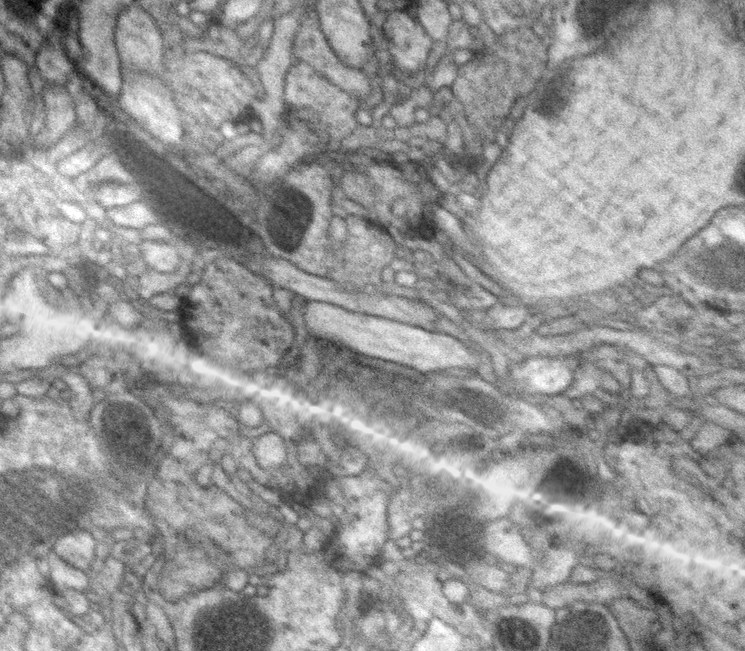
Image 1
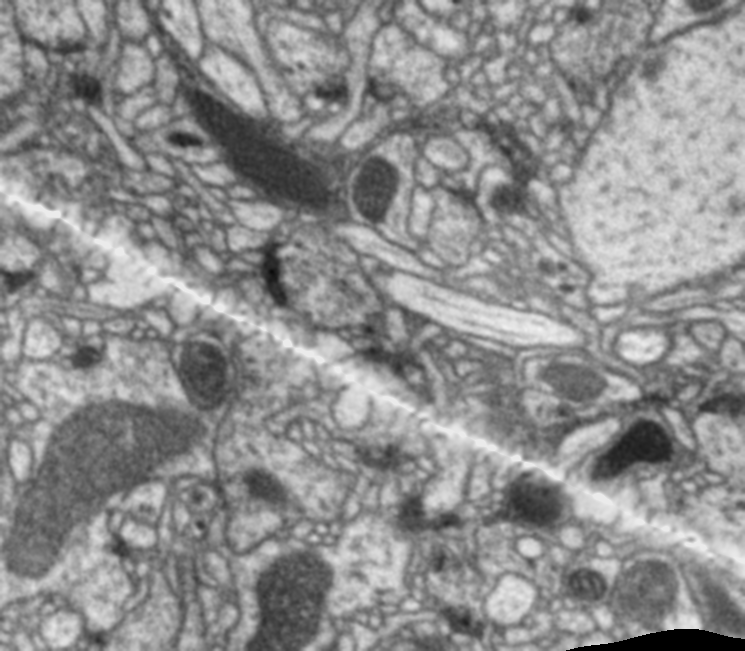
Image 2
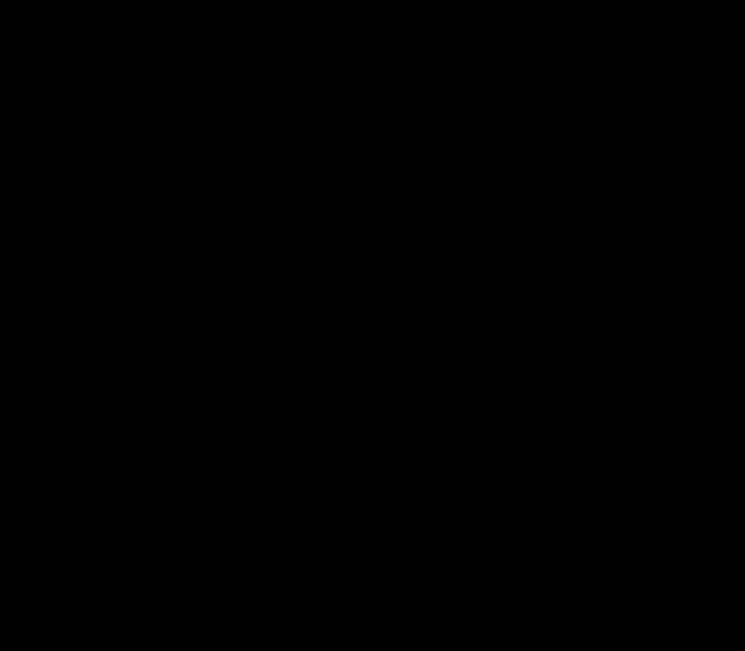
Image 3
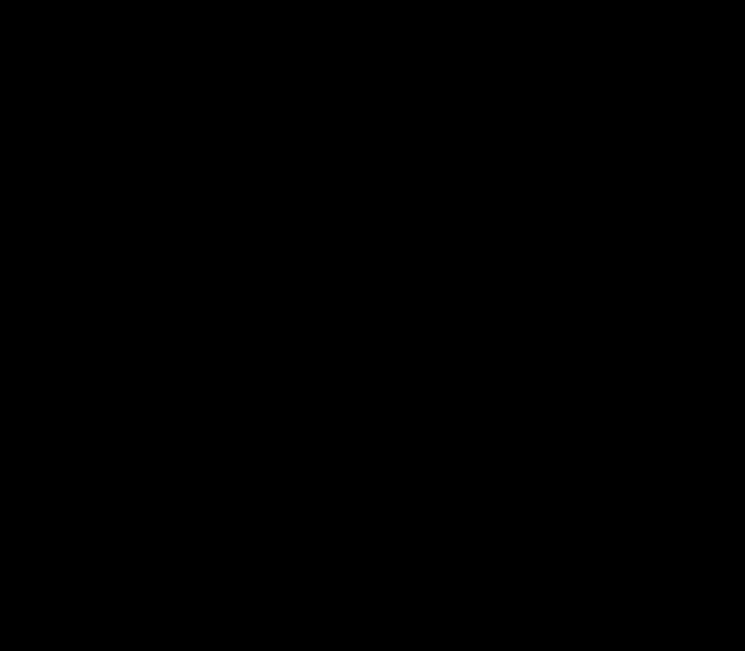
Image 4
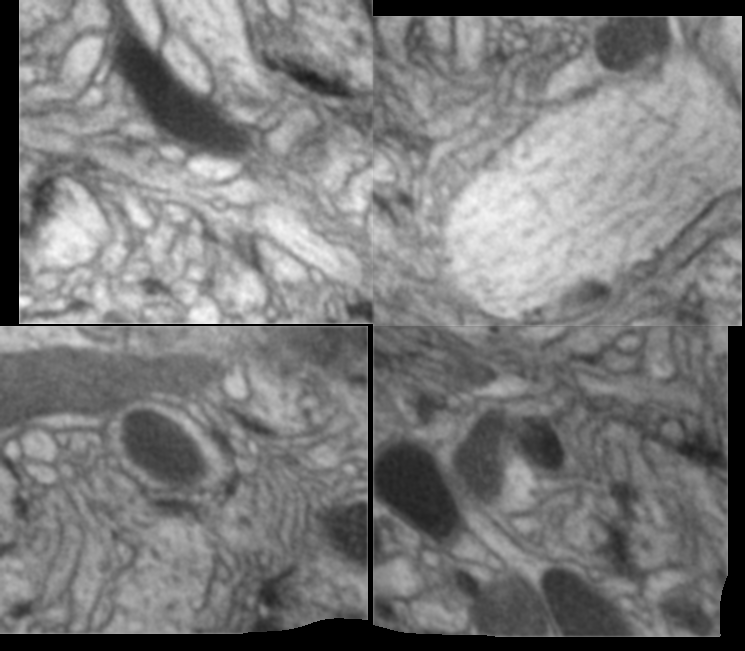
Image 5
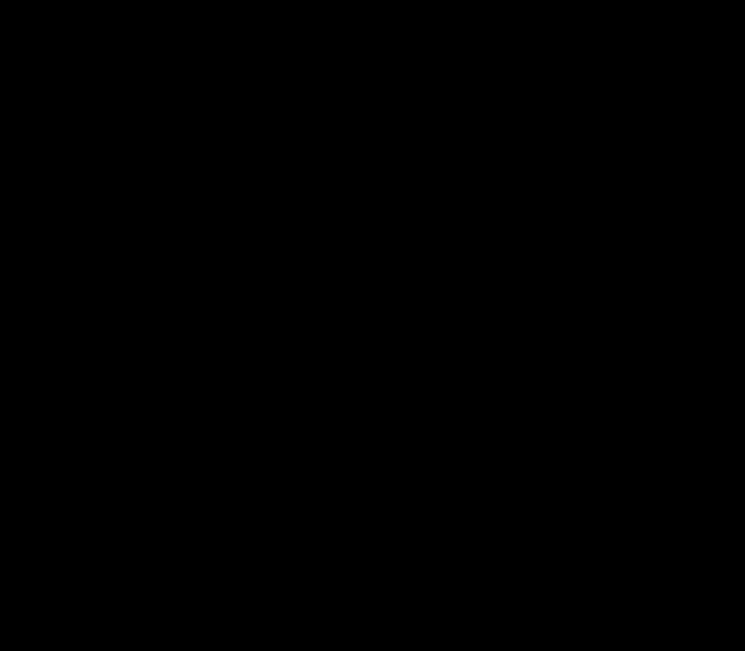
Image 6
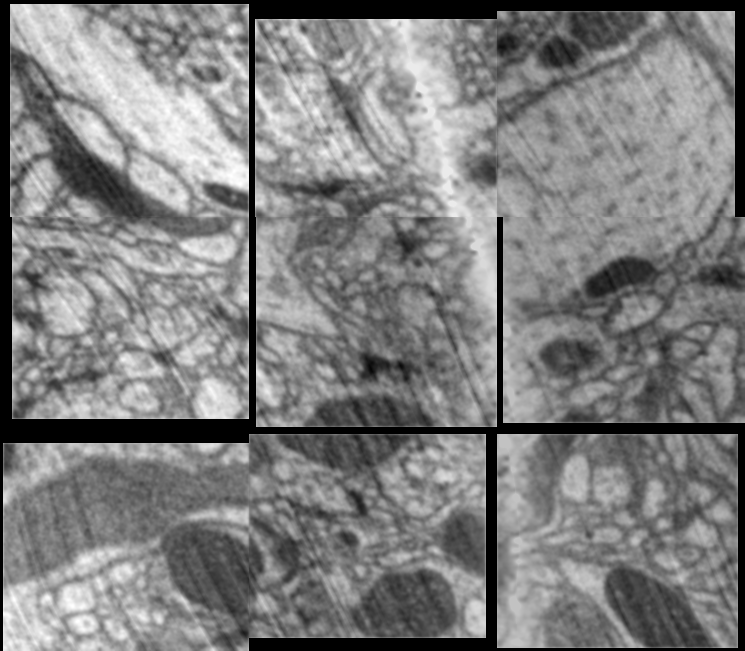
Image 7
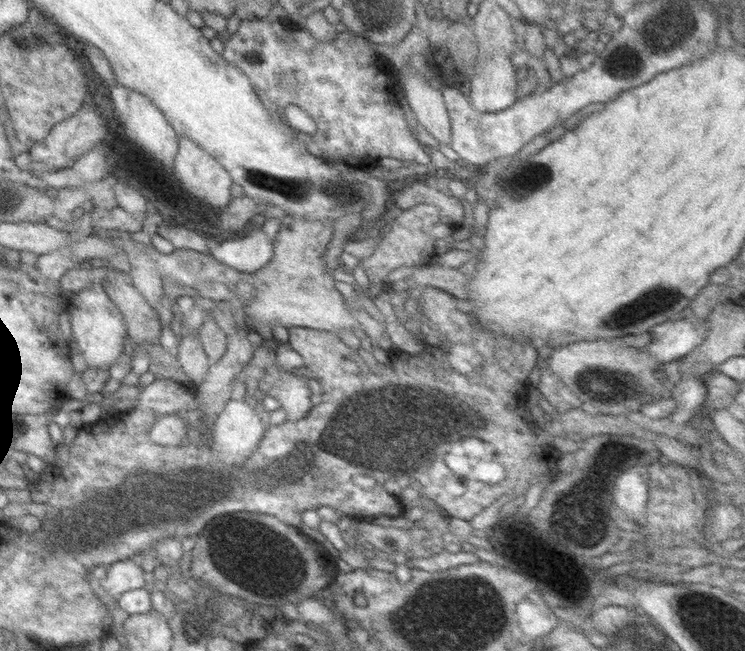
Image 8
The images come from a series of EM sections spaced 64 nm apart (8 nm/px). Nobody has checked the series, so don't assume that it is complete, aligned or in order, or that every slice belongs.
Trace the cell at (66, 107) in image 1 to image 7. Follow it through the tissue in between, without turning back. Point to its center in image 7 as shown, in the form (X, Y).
(37, 188)

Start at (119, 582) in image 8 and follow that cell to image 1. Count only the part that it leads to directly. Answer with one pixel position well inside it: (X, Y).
(77, 548)

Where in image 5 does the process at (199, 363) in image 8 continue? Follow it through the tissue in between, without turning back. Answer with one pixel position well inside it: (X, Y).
(157, 243)

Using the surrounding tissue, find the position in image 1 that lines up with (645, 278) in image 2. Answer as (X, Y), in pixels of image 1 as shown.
(544, 300)

